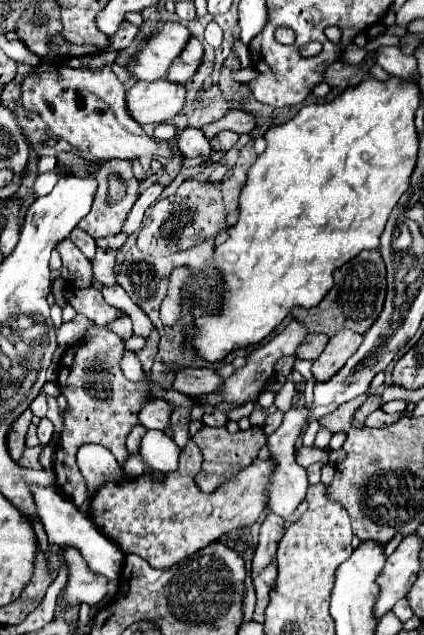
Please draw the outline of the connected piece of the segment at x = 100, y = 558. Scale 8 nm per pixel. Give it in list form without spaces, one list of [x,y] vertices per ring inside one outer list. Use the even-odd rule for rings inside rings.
[[[31,487],[33,493],[33,501],[37,507],[37,515],[41,517],[43,525],[45,525],[45,533],[49,543],[57,543],[57,545],[71,545],[71,547],[79,547],[79,551],[83,551],[83,557],[87,559],[87,565],[91,567],[91,571],[99,573],[99,575],[107,575],[107,579],[117,579],[121,565],[123,565],[123,551],[111,541],[107,539],[97,525],[87,519],[81,511],[77,511],[77,507],[63,495],[57,491],[57,487]]]

